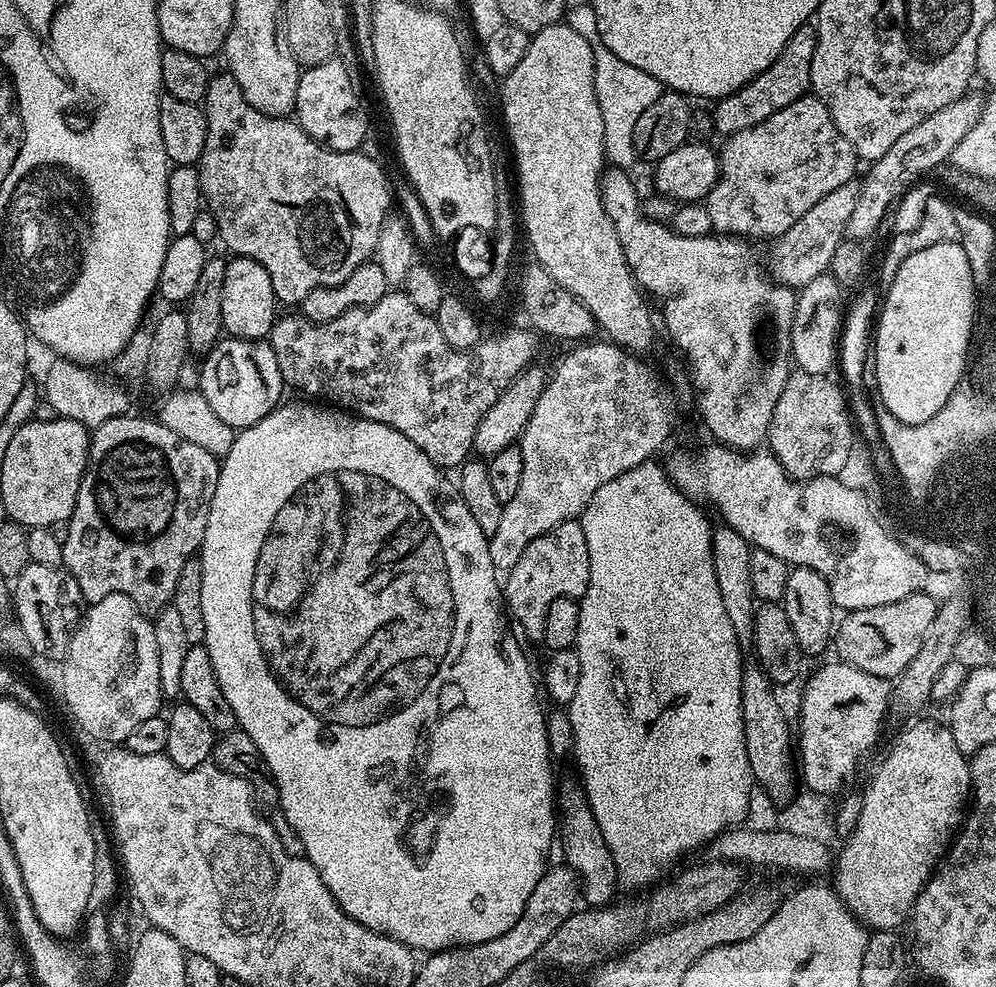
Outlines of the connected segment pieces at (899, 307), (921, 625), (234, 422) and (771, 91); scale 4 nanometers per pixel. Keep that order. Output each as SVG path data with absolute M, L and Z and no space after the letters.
M938 242L938 246L926 246L918 254L910 254L910 258L898 266L889 284L892 285L882 296L874 324L875 391L880 392L878 400L894 418L905 424L918 424L934 418L946 406L965 375L970 360L968 343L971 345L974 340L978 288L970 274L970 262L966 262L966 250L962 250L958 242Z
M921 590L898 602L849 612L834 628L834 648L836 644L836 652L840 655L837 657L871 676L895 678L910 666L914 654L922 650L922 642L928 636L937 607L936 600Z
M221 338L213 344L210 351L203 357L204 365L200 368L200 384L198 391L210 402L214 414L226 422L226 426L235 428L249 428L266 414L270 414L281 403L280 395L286 392L286 385L282 378L282 370L278 370L278 358L274 358L274 350L271 343L264 340L237 340L235 338Z
M809 22L801 26L782 46L782 54L762 70L750 82L746 82L734 94L723 96L721 100L715 101L712 112L712 124L721 132L721 137L727 138L733 136L738 130L746 130L750 126L758 126L758 122L766 122L770 114L778 114L790 102L801 100L809 95L812 87L810 78L810 66L814 58L814 46L816 45L816 26Z

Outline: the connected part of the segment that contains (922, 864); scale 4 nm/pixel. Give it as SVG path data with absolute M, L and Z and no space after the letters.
M916 720L909 728L901 730L868 789L863 789L864 801L857 824L843 841L840 857L834 860L834 891L865 929L890 932L909 919L924 883L945 855L954 830L959 829L966 815L964 799L969 799L971 790L972 769L965 753L960 752L954 742L951 727L944 725L943 728L936 720Z

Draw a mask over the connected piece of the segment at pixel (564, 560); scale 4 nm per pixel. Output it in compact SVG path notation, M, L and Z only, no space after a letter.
M579 519L567 520L554 530L534 538L522 558L506 574L502 584L502 595L511 619L520 623L520 628L536 642L544 639L544 611L554 598L570 598L579 601L586 594L590 582L590 550L586 546L586 534L582 534Z

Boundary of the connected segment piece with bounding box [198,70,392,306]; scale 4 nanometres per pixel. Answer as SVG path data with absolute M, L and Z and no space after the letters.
M227 70L221 71L221 76L213 75L209 79L202 107L206 118L206 146L198 161L198 171L207 211L211 212L212 217L216 219L219 239L221 241L224 239L225 246L230 250L229 253L232 256L245 256L258 262L264 267L266 274L270 274L270 286L274 286L274 294L281 305L298 306L304 301L306 294L310 294L310 290L338 286L342 282L346 282L346 278L350 278L350 274L354 274L354 270L358 270L358 266L367 264L373 259L378 246L378 230L382 230L385 220L388 219L390 215L388 207L392 204L392 192L388 189L388 176L380 169L378 161L363 156L363 151L360 150L335 152L325 148L323 144L308 137L295 119L267 116L254 110L254 106L250 106L250 102L246 102L238 82L234 82L234 78Z

